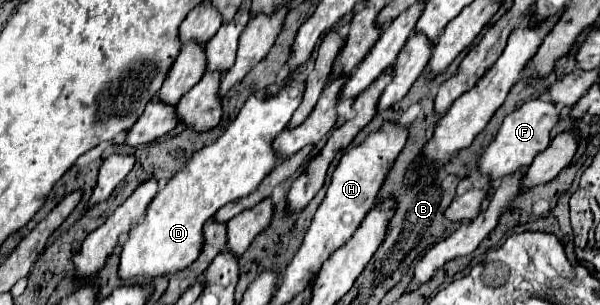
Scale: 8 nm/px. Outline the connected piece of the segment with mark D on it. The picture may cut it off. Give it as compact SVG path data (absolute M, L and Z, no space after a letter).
M293 80L277 96L251 96L235 122L221 134L221 138L193 154L189 164L179 170L151 200L145 212L145 220L131 230L127 242L123 244L119 278L129 280L145 276L153 280L185 270L185 266L189 266L201 252L203 224L225 204L255 192L261 180L277 164L271 142L287 126L293 112L301 104L301 98L303 84Z

